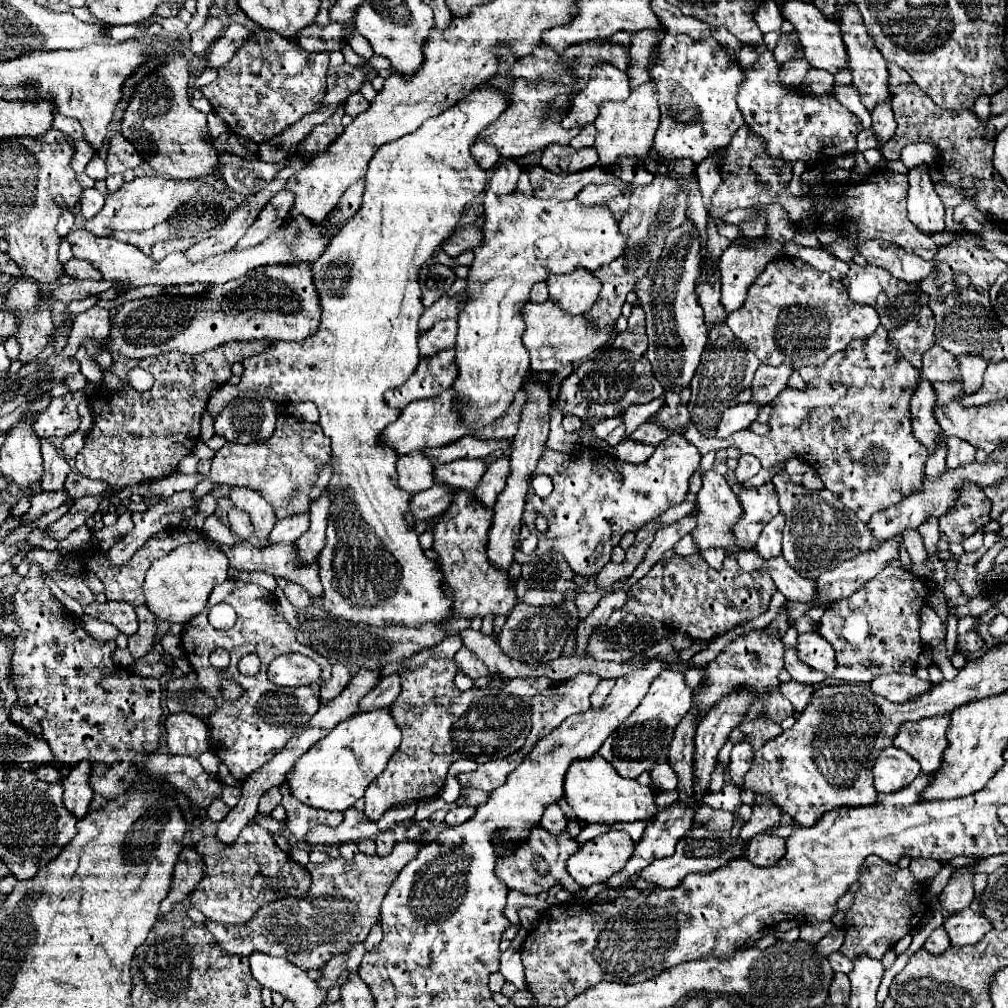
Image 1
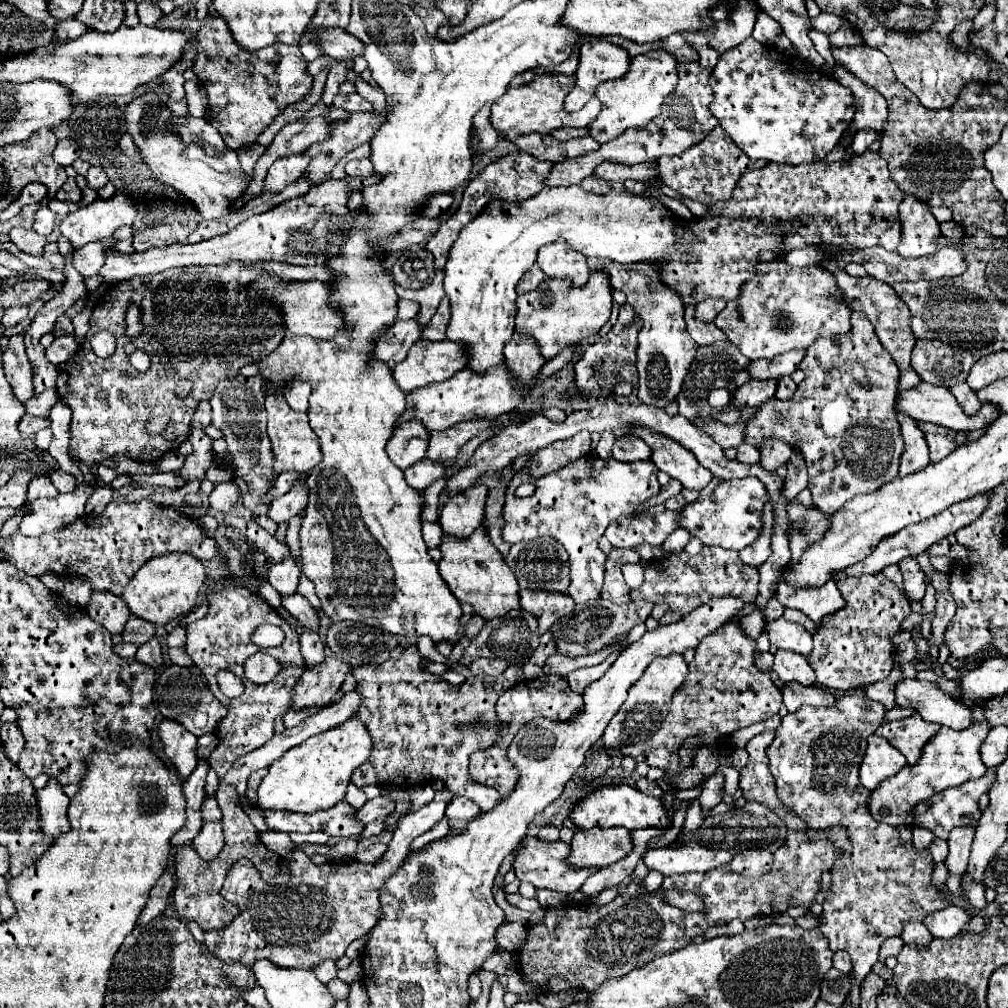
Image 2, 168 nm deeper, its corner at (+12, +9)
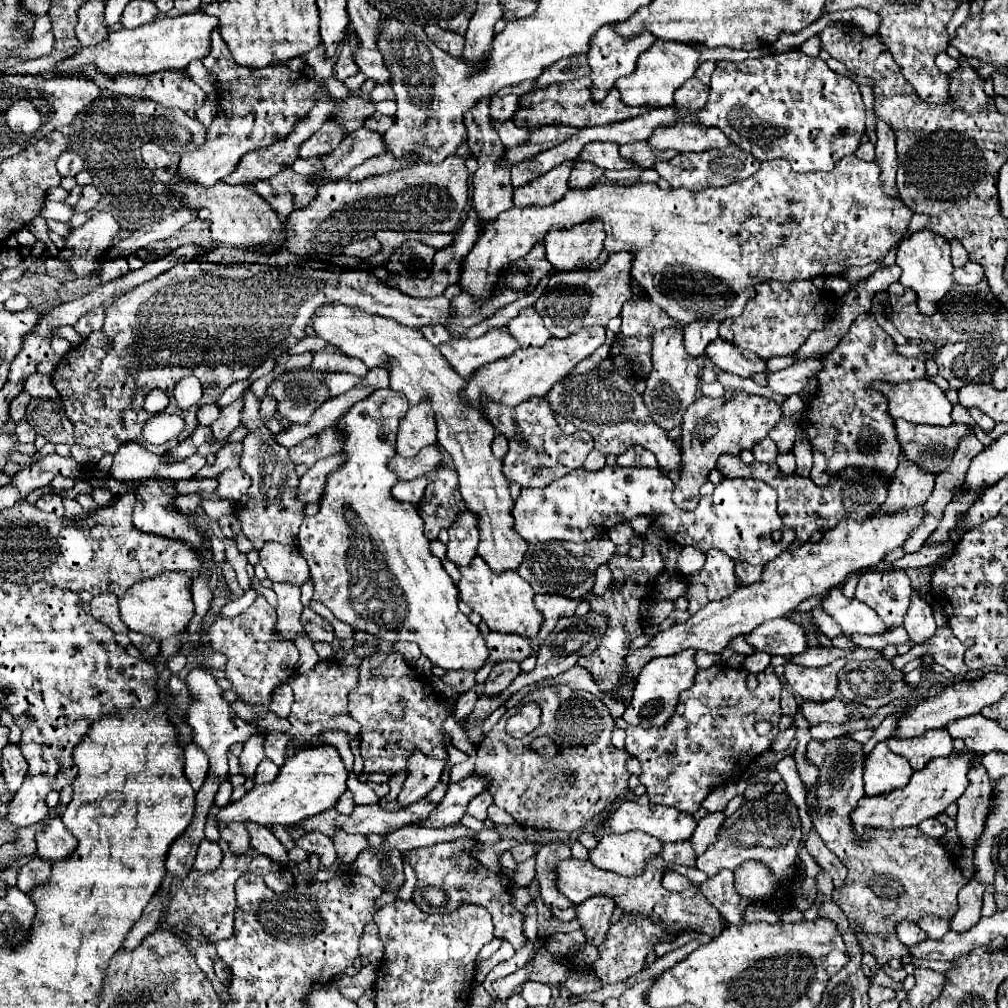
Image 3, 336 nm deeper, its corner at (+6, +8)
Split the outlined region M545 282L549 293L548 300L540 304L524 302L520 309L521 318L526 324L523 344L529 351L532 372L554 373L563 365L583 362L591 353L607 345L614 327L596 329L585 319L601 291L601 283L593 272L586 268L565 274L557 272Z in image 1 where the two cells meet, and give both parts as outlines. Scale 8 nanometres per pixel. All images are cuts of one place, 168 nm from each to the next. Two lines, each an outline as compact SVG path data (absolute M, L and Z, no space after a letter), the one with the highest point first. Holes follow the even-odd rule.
M579 268L570 273L558 272L545 281L549 299L568 315L586 315L598 299L601 291L599 279L586 268Z
M549 298L540 304L524 302L520 313L526 324L523 344L529 351L532 372L554 373L563 365L583 362L591 353L607 345L614 330L613 326L596 329L585 319L586 315L568 315Z

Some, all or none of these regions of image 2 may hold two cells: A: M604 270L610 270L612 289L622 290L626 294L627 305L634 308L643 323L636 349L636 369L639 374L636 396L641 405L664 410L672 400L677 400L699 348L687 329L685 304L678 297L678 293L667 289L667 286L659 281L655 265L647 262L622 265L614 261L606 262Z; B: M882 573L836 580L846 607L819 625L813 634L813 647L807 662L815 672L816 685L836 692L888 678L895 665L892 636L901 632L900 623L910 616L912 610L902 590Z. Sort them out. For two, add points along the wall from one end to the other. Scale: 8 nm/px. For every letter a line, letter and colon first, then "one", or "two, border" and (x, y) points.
A: one
B: one

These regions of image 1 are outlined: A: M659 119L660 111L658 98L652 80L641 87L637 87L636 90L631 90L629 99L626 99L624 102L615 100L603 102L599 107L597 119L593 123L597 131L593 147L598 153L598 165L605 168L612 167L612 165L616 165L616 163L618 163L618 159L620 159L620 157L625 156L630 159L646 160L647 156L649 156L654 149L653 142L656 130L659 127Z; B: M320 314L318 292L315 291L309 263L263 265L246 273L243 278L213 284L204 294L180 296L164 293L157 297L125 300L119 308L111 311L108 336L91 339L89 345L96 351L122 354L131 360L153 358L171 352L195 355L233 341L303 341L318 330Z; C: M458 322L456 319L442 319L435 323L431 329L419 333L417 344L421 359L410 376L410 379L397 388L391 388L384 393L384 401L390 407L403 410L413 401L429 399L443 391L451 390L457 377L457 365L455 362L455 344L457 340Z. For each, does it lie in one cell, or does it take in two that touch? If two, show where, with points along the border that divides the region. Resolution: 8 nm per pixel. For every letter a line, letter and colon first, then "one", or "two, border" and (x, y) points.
A: one
B: one
C: two, border (453, 348), (445, 348), (434, 354), (421, 357)

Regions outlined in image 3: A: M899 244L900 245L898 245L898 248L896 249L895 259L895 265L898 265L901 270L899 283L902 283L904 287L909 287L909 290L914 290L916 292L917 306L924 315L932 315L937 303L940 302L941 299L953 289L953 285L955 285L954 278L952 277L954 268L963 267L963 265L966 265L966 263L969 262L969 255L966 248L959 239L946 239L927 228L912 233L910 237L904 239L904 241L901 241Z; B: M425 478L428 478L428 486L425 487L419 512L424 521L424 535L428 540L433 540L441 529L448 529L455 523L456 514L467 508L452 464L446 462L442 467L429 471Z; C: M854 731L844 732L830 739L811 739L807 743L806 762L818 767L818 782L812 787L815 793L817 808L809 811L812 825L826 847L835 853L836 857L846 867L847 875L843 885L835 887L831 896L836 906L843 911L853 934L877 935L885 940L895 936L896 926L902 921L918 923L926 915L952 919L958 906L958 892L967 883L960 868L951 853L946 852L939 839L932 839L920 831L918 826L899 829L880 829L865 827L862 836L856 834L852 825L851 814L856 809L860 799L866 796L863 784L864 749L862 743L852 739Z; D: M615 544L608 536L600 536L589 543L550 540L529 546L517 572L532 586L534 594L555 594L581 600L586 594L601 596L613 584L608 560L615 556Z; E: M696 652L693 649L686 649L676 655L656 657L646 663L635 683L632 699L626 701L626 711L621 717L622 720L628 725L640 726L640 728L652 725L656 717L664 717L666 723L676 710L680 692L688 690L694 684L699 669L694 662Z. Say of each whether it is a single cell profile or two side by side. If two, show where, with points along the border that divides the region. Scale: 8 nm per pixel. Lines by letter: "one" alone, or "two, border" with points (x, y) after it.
A: two, border (949, 240), (950, 260), (954, 267)
B: one
C: one
D: two, border (606, 563), (602, 563), (594, 570), (593, 581), (588, 590), (589, 593)
E: one

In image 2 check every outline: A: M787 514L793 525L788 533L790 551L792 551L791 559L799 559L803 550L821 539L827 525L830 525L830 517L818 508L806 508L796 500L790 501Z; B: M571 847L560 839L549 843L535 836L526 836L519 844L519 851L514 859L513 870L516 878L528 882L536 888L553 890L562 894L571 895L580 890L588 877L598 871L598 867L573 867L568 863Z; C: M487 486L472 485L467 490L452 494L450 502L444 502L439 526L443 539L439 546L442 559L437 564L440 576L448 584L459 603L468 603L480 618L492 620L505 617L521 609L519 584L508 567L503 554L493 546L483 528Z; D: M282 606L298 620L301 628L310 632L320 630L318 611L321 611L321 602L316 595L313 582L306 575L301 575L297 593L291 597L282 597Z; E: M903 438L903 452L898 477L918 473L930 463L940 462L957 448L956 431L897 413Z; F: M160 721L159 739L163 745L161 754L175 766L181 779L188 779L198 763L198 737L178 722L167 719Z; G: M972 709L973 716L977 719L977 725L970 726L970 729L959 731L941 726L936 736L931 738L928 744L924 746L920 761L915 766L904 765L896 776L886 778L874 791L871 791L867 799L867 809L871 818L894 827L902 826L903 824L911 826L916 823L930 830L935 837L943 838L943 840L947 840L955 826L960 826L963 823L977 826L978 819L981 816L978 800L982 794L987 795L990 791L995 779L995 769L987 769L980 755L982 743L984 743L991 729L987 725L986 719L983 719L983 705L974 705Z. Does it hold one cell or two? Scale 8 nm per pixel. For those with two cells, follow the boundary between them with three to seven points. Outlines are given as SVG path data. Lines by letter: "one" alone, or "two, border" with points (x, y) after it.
A: one
B: one
C: two, border (482, 526), (480, 525), (465, 540), (459, 540), (446, 534), (443, 535)
D: two, border (297, 593), (304, 597), (317, 611)
E: two, border (917, 421), (917, 428), (925, 440), (928, 457), (931, 462)
F: one
G: two, border (987, 769), (980, 777), (944, 789), (920, 801), (913, 808), (915, 822)

